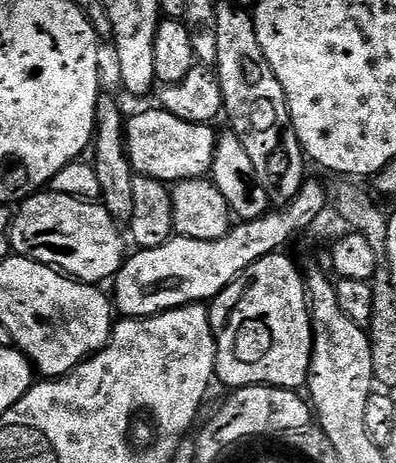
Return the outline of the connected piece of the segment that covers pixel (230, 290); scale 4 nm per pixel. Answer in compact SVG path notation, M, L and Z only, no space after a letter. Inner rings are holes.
M276 253L261 257L249 269L245 269L233 282L216 295L209 307L211 313L211 328L215 334L215 379L223 382L227 389L241 387L290 387L299 389L306 384L307 374L311 368L311 354L313 353L313 341L315 340L315 328L311 321L311 308L307 301L307 285L304 272L287 253Z

